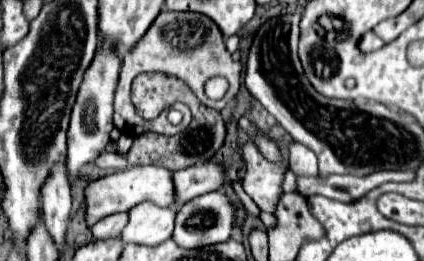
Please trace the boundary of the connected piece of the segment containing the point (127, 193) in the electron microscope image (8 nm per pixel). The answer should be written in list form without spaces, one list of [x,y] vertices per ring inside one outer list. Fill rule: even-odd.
[[[131,166],[121,172],[107,174],[99,180],[93,180],[85,188],[85,220],[87,226],[93,226],[97,220],[117,214],[117,212],[127,212],[135,204],[141,204],[143,200],[151,200],[153,204],[159,206],[173,206],[175,204],[175,190],[173,190],[173,172],[161,166]]]

